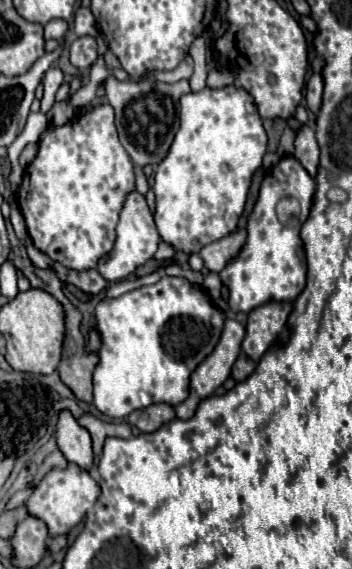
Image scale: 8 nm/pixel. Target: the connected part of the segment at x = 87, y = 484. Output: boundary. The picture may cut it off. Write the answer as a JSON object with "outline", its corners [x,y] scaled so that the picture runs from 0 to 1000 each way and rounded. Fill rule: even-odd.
{"outline":[[[199,815],[193,826],[165,826],[165,822],[142,826],[114,847],[114,854],[97,861],[97,868],[74,879],[74,893],[80,903],[131,917],[142,942],[153,946],[222,924],[239,914],[244,900],[273,886],[278,872],[284,872],[284,854],[273,851],[273,844],[261,844],[261,837],[244,826],[222,822],[216,815]]]}

